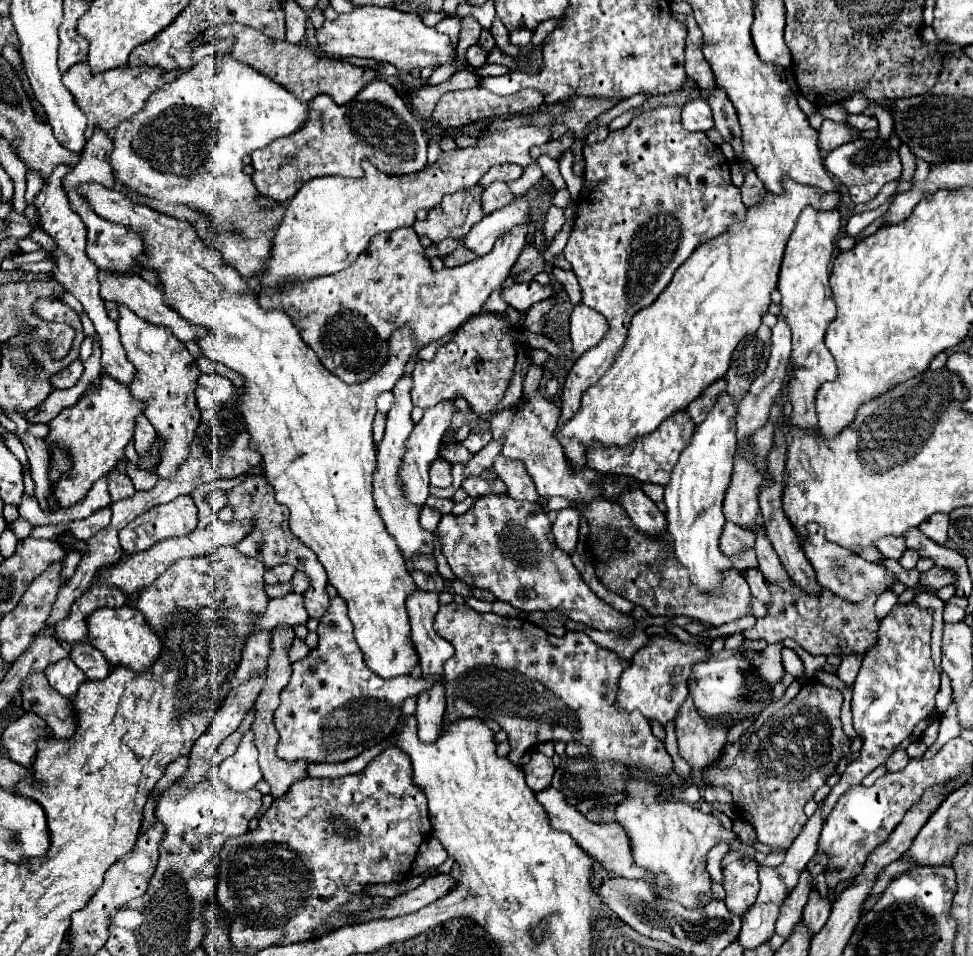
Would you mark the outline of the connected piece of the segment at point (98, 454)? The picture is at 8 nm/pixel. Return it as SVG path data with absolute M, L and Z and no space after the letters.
M105 374L95 394L83 396L73 408L65 408L55 420L49 422L45 442L61 448L71 458L71 468L63 472L59 482L53 486L53 498L59 508L69 508L83 500L91 486L117 466L117 462L125 456L125 446L133 440L135 416L139 414L139 404L131 400L129 388L123 388L117 380L111 380L111 376Z

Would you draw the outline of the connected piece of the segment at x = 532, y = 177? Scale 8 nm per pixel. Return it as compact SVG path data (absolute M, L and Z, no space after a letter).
M533 162L533 164L529 164L529 166L523 170L523 174L521 174L517 180L513 180L513 182L509 184L509 188L511 188L511 192L513 192L515 196L523 196L523 194L527 194L533 186L537 186L541 180L543 180L543 172L541 172L539 164Z

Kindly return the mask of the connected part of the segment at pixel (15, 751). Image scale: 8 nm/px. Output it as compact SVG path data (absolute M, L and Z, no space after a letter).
M23 714L21 718L13 720L5 728L5 732L1 736L1 746L13 762L29 768L33 764L33 758L35 758L35 752L37 752L35 740L39 736L41 738L49 736L47 724L43 724L43 720L39 720L39 716Z

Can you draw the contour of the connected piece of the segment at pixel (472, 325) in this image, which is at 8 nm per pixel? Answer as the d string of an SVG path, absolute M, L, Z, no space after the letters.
M477 314L465 322L457 336L437 350L431 362L417 362L411 390L413 406L425 410L439 404L441 400L455 400L455 396L461 394L475 414L491 412L503 398L517 362L517 344L509 332L513 330L509 328L507 320L495 318L491 314Z

